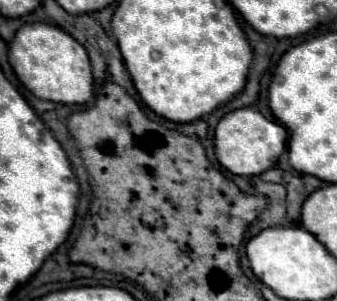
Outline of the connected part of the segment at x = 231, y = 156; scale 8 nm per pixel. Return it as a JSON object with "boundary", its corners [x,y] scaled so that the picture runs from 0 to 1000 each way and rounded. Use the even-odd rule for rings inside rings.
{"boundary":[[[718,355],[665,382],[641,415],[641,522],[653,548],[694,581],[772,581],[819,548],[849,488],[849,455],[855,435],[831,409],[789,395],[766,362]]]}

